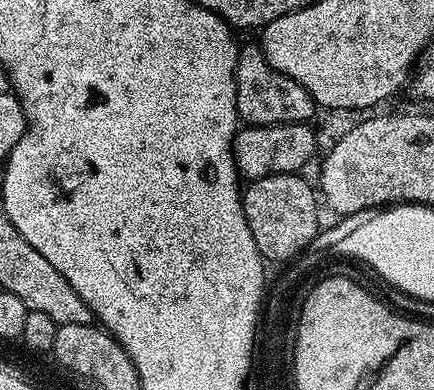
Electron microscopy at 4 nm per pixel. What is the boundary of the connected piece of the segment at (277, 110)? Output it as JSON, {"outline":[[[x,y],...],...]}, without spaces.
{"outline":[[[243,45],[236,60],[236,108],[239,119],[252,126],[279,126],[285,122],[310,122],[313,119],[316,103],[312,95],[296,80],[276,72],[264,56],[261,45]]]}

